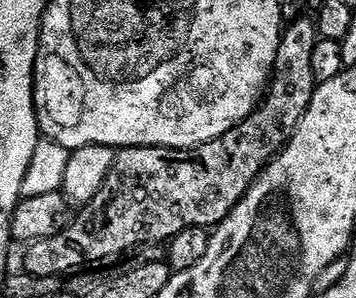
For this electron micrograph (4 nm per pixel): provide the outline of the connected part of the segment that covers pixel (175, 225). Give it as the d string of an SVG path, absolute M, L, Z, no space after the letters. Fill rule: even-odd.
M300 18L290 21L284 27L279 37L279 49L277 50L277 58L275 59L275 70L273 79L269 84L269 95L260 103L254 112L249 114L249 118L245 118L237 126L233 126L233 130L229 130L225 134L221 134L221 138L213 138L213 142L205 142L199 148L124 148L112 159L111 169L109 170L109 178L105 178L105 182L101 186L101 190L97 194L97 198L93 198L93 202L82 205L79 217L72 219L66 228L61 230L61 234L57 234L53 238L45 238L44 240L36 240L26 249L27 257L24 258L22 267L29 274L40 276L41 278L49 278L50 276L63 276L71 272L74 268L83 268L86 264L91 266L98 265L99 261L109 258L113 254L121 254L125 250L129 250L138 244L145 244L152 240L155 242L167 242L171 237L181 234L181 230L186 228L205 228L210 229L217 226L224 218L235 209L237 202L243 200L243 195L247 193L253 186L256 178L263 173L264 168L279 155L279 152L291 140L291 135L297 130L297 126L301 122L301 118L305 114L305 110L309 110L309 102L313 102L313 94L317 87L317 81L313 74L313 46L317 46L319 41L319 31L315 29L314 19Z

